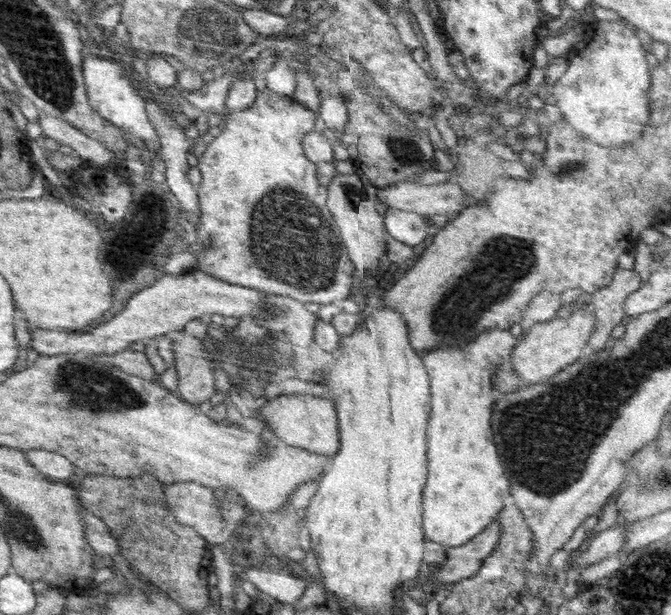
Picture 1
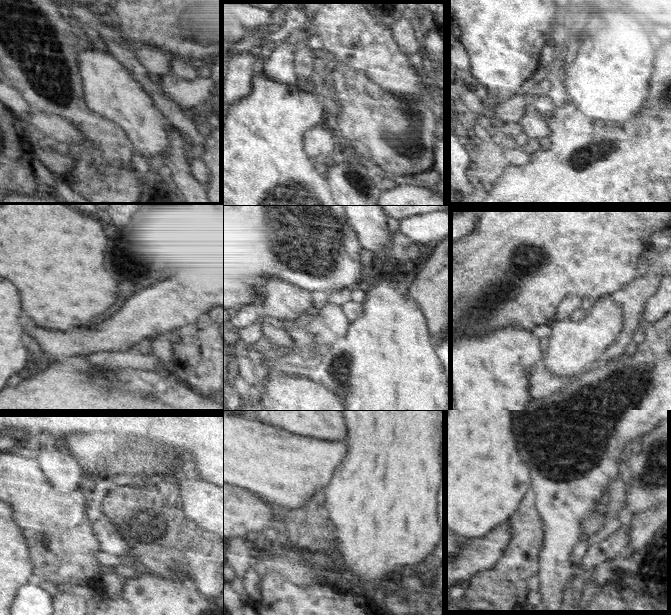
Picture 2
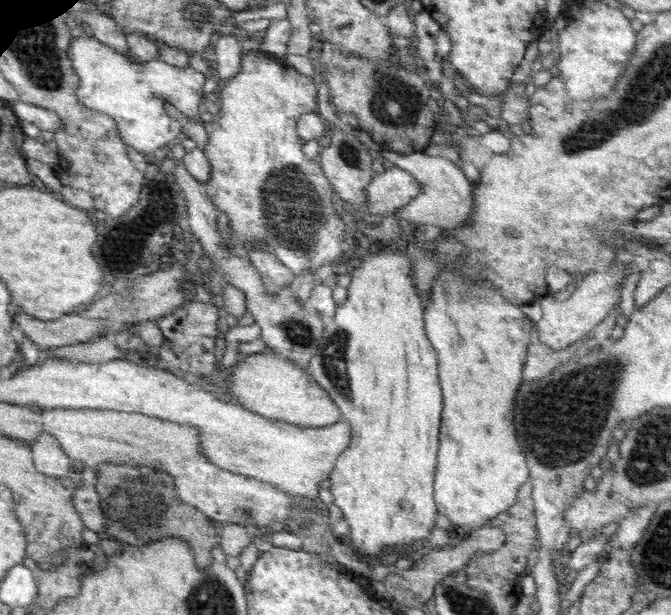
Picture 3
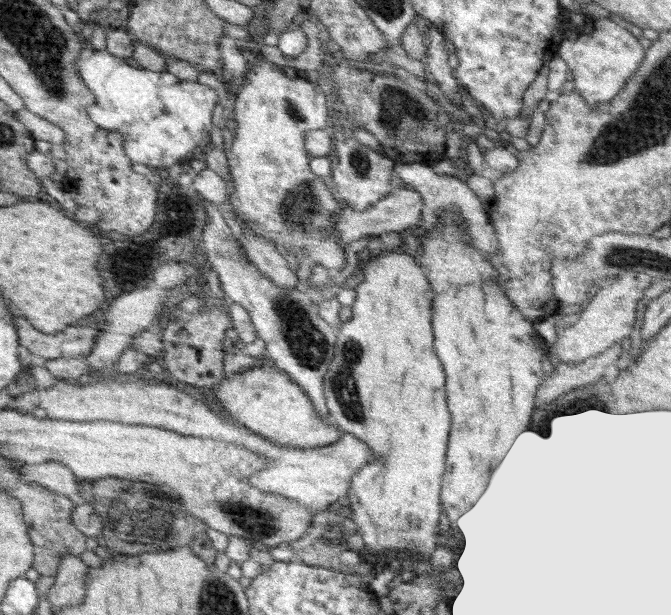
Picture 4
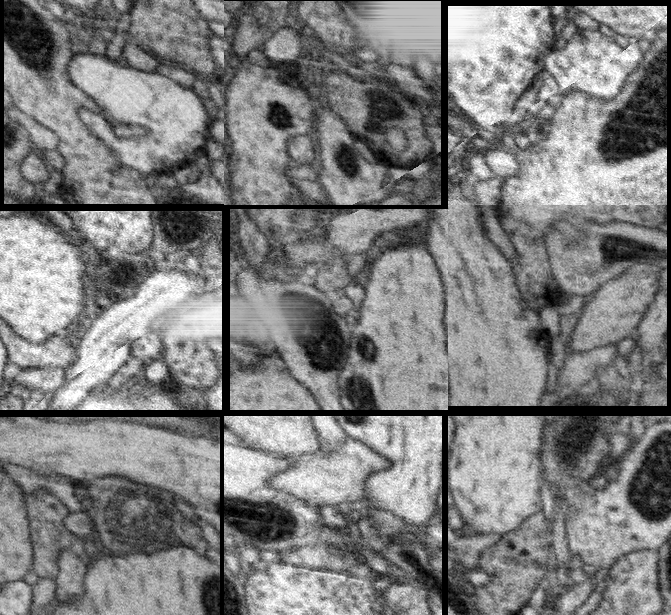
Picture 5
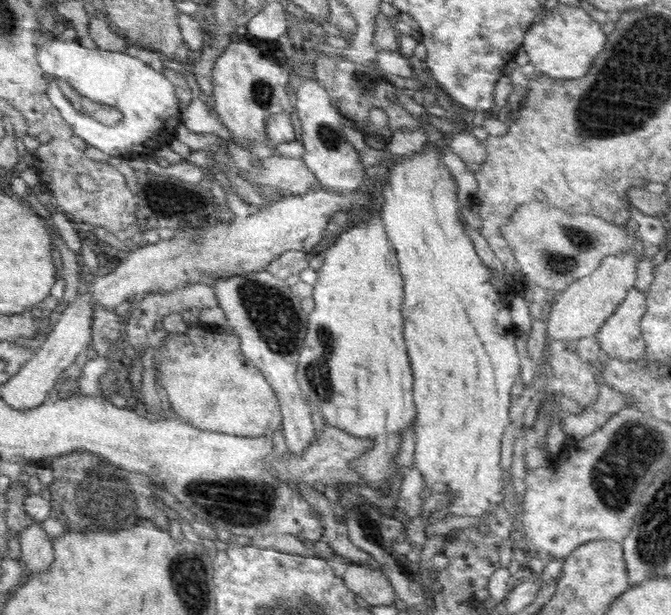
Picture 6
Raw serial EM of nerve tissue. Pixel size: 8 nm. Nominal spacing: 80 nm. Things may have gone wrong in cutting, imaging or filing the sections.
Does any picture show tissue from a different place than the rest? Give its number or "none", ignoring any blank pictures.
none

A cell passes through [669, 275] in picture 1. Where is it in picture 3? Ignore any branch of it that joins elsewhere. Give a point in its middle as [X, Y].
[662, 272]

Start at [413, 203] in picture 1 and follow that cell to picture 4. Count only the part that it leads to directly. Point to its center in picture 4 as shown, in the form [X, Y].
[402, 208]

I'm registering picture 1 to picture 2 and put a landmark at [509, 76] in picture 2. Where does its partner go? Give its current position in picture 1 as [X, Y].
[501, 86]

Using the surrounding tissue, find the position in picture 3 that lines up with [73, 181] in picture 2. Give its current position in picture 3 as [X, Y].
[68, 171]

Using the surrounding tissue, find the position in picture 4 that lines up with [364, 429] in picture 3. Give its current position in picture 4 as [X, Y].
[372, 444]

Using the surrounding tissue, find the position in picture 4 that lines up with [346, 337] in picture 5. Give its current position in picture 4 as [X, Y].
[333, 338]

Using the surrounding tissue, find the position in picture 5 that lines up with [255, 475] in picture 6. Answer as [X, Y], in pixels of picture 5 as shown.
[286, 493]

